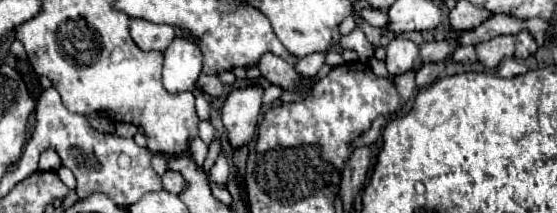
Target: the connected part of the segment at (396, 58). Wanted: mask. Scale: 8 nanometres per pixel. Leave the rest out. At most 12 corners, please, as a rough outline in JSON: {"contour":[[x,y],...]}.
{"contour":[[409,39],[387,45],[391,75],[409,71],[419,57],[419,45]]}

